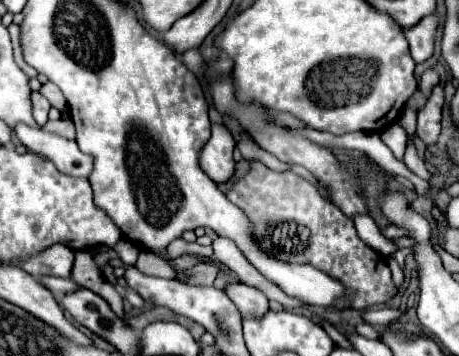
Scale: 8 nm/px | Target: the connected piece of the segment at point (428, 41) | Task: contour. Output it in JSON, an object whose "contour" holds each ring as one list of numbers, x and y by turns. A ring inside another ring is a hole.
{"contour":[[425,16,411,28,403,28,403,34,411,46,411,56,415,62,425,62,433,54,433,38,439,18]]}

